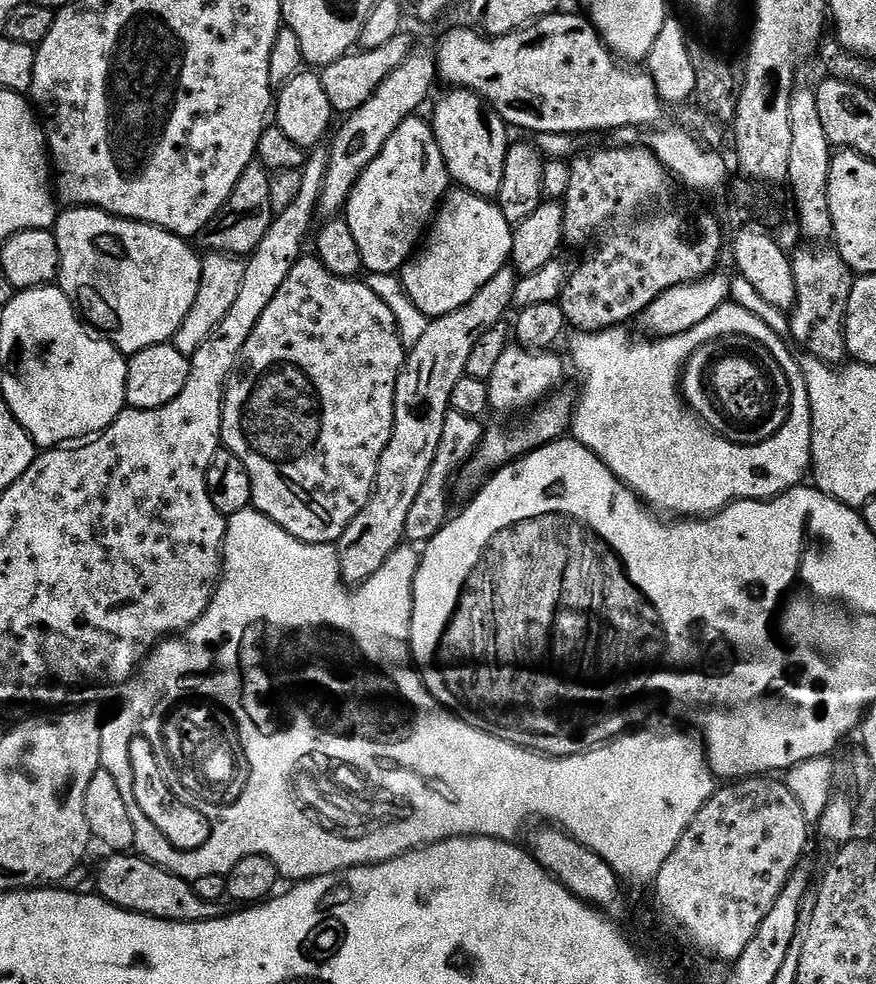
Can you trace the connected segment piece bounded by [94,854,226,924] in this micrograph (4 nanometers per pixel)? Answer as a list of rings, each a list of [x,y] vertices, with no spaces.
[[[108,854],[101,862],[100,869],[94,872],[95,891],[104,900],[128,912],[143,916],[153,916],[170,922],[202,922],[225,915],[225,905],[220,902],[206,902],[198,898],[195,887],[181,876],[175,876],[152,864],[139,854]]]

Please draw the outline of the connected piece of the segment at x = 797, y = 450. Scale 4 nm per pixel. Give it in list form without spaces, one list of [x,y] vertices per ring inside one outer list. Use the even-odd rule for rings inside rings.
[[[729,302],[714,310],[710,318],[698,322],[698,326],[682,330],[682,334],[643,338],[635,344],[627,330],[627,327],[617,326],[604,328],[601,332],[576,330],[571,333],[573,336],[568,348],[572,351],[573,366],[584,375],[584,389],[580,392],[580,400],[578,396],[574,404],[570,432],[649,508],[680,518],[707,518],[733,500],[771,500],[773,496],[780,496],[788,489],[797,487],[803,481],[800,479],[809,475],[812,467],[812,427],[806,378],[802,378],[799,359],[795,355],[792,357],[793,349],[778,334],[774,334],[774,330],[770,330],[762,318],[754,318],[750,310],[742,310],[742,306]],[[722,336],[748,336],[757,340],[766,346],[766,350],[770,350],[778,366],[782,366],[788,375],[790,410],[786,422],[760,444],[735,444],[733,440],[727,440],[719,431],[705,426],[682,395],[681,376],[688,357],[702,345]]]

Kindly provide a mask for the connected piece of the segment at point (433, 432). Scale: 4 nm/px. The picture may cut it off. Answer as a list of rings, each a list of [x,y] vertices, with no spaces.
[[[506,266],[466,302],[445,316],[437,316],[431,321],[418,341],[418,346],[407,349],[404,367],[396,383],[396,401],[394,402],[394,426],[386,450],[378,462],[378,474],[372,487],[372,496],[362,506],[358,518],[346,526],[338,541],[340,553],[340,578],[345,585],[365,584],[372,575],[390,558],[394,549],[405,543],[406,518],[410,515],[410,506],[422,490],[422,482],[434,466],[434,454],[438,454],[438,442],[442,438],[442,426],[446,423],[446,414],[452,406],[452,395],[458,378],[464,376],[466,358],[470,350],[490,326],[505,319],[508,308],[513,305],[514,286],[518,279],[515,268]]]

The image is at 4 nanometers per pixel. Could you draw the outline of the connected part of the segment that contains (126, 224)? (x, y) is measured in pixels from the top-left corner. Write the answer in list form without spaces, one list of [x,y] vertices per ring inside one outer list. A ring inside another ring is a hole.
[[[87,206],[61,211],[56,217],[54,235],[60,255],[58,287],[71,298],[81,317],[125,357],[146,350],[146,346],[169,343],[175,337],[186,314],[190,314],[190,306],[194,306],[194,298],[198,298],[202,278],[201,253],[192,249],[185,237]]]

